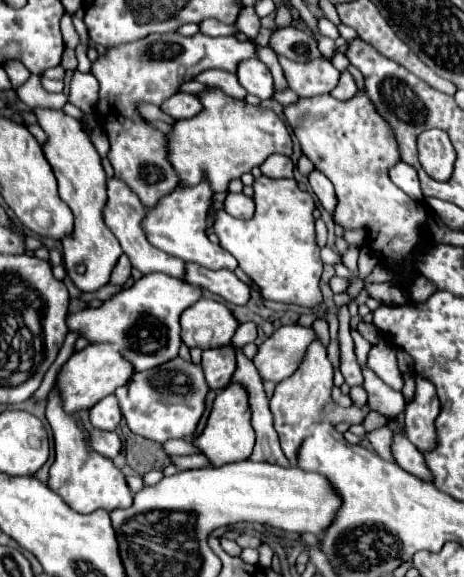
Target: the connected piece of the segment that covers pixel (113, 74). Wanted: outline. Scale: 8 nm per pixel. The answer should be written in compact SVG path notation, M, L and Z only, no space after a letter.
M169 33L149 35L137 43L107 49L107 53L93 63L91 73L101 85L95 117L107 131L111 143L107 157L115 169L115 177L127 183L127 187L137 193L147 209L153 209L177 187L177 175L173 175L173 169L165 159L165 135L151 129L139 117L137 103L149 101L161 105L183 81L193 79L193 75L205 69L223 69L235 73L241 61L255 57L257 47L251 41L237 41L235 37L207 37L201 33L193 37Z

